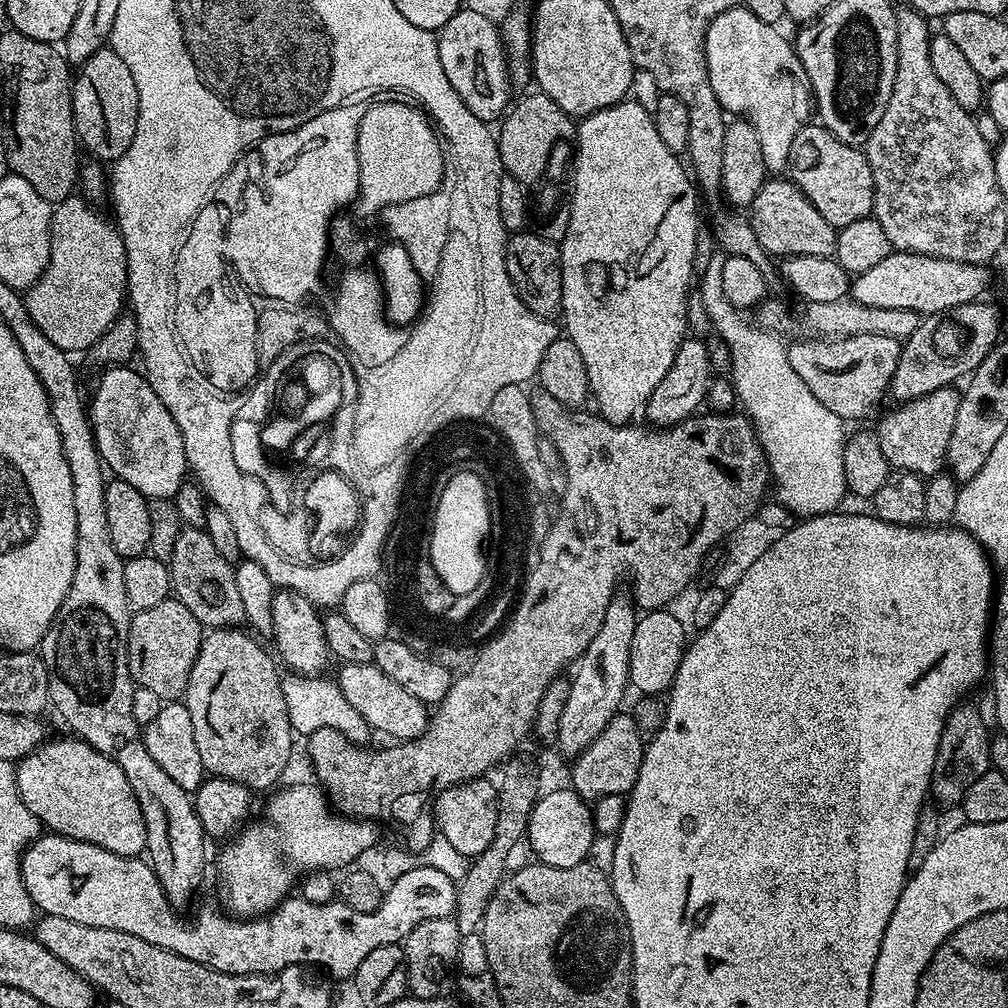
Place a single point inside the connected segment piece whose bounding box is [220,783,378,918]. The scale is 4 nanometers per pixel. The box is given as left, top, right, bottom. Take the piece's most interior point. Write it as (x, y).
(301, 830)

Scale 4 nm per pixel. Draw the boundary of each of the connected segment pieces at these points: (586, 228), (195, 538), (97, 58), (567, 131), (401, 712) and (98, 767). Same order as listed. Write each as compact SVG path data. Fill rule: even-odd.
M625 98L619 104L598 110L594 114L583 117L579 121L578 131L574 136L574 172L576 177L570 184L570 226L566 230L560 245L560 265L562 266L562 321L566 336L578 346L578 354L582 354L582 362L586 362L588 390L591 399L596 399L599 415L612 424L626 424L637 419L638 413L648 403L650 394L662 378L666 378L666 370L670 370L670 362L674 362L674 354L678 354L678 346L688 331L688 320L684 315L688 312L688 283L694 280L692 263L696 260L696 200L698 189L690 175L689 169L682 163L677 153L666 150L666 142L658 134L658 126L654 126L652 113L647 112L638 101Z
M185 527L175 543L174 554L168 565L173 597L198 618L201 627L211 630L241 627L245 623L235 569L231 561L222 558L222 554L218 553L204 529Z
M112 47L98 49L85 64L79 65L72 82L72 113L76 135L83 151L88 151L92 155L89 157L97 161L114 162L119 156L126 154L126 146L134 142L134 130L138 126L138 86L134 86L134 74L130 74L126 62L118 58Z
M532 90L529 96L522 97L515 104L516 101L507 109L499 125L500 132L498 128L500 157L507 175L513 176L519 184L532 186L544 176L550 150L554 150L556 144L573 135L574 120L560 109L558 102L554 102L545 92L539 90Z
M345 664L339 670L338 683L342 694L346 694L346 702L366 718L369 728L379 735L381 732L384 736L393 736L391 739L396 742L413 740L424 733L430 719L429 705L414 698L414 694L398 686L398 682L386 678L376 664Z
M71 739L50 740L16 764L18 794L22 794L26 810L39 818L49 833L90 842L114 854L140 856L145 851L146 822L126 774L118 762L110 762L86 741Z

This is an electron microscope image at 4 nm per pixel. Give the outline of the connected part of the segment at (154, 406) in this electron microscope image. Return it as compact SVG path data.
M108 366L103 369L96 393L90 396L87 405L88 421L92 423L92 433L100 451L101 461L113 477L130 482L134 490L147 496L149 500L171 500L177 490L186 483L188 459L182 446L182 434L158 394L150 386L148 377L136 372L132 366Z

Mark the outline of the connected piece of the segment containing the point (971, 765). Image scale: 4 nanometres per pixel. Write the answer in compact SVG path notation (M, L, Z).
M961 702L953 708L942 726L942 738L938 742L938 750L934 758L932 771L931 799L936 799L937 805L956 804L963 801L966 790L982 778L992 767L990 762L990 746L992 736L988 732L989 725L982 718L979 707L975 703Z

